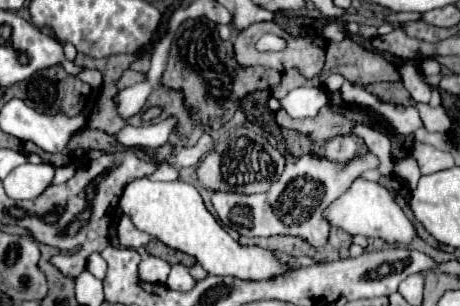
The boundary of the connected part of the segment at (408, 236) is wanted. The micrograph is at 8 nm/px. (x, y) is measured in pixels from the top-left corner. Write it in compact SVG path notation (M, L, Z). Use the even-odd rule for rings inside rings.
M355 180L351 184L351 188L325 210L325 218L329 220L331 226L337 226L351 236L361 234L367 238L383 238L385 244L409 246L413 242L413 238L417 236L413 224L407 220L403 210L397 206L393 196L387 192L387 188L379 186L377 182Z

